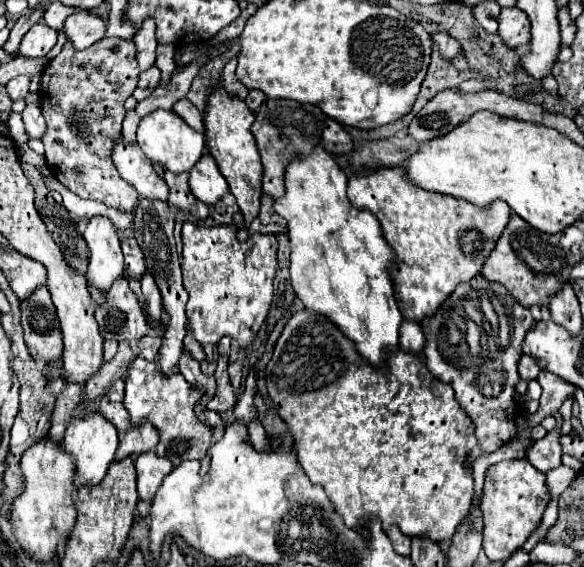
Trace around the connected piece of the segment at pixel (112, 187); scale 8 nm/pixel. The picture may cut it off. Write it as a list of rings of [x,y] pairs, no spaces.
[[[103,38],[85,50],[75,50],[71,42],[67,42],[61,54],[53,58],[43,70],[39,88],[39,104],[47,120],[47,132],[41,142],[45,144],[45,160],[47,166],[53,170],[53,176],[79,198],[103,202],[105,206],[111,206],[119,212],[133,212],[139,204],[135,188],[131,188],[117,174],[111,160],[113,146],[121,138],[121,122],[125,118],[123,104],[137,88],[137,78],[139,68],[135,60],[135,42],[123,38]]]

